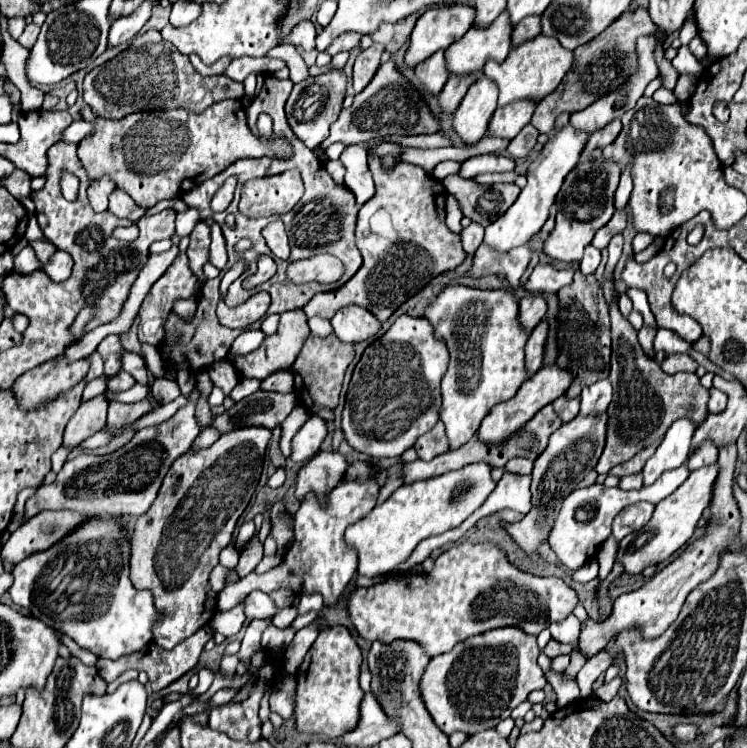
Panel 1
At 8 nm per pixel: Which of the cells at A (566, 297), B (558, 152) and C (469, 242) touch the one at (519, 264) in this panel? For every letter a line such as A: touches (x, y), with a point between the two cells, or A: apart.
A: apart
B: touches (502, 251)
C: touches (477, 248)

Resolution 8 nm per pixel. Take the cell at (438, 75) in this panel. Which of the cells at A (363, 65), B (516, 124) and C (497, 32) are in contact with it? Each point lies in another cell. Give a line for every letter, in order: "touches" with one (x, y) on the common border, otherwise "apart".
A: apart
B: apart
C: touches (444, 64)

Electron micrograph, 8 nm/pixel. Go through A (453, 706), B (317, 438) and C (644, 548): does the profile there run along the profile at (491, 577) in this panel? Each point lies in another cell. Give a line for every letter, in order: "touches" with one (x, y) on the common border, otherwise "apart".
A: touches (485, 632)
B: apart
C: apart

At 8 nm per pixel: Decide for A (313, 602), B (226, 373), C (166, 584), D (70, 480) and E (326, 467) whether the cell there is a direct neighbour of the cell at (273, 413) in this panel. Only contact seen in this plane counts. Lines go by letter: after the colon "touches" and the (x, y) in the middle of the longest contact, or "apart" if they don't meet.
A: apart
B: touches (209, 377)
C: touches (242, 427)
D: touches (195, 417)
E: apart

